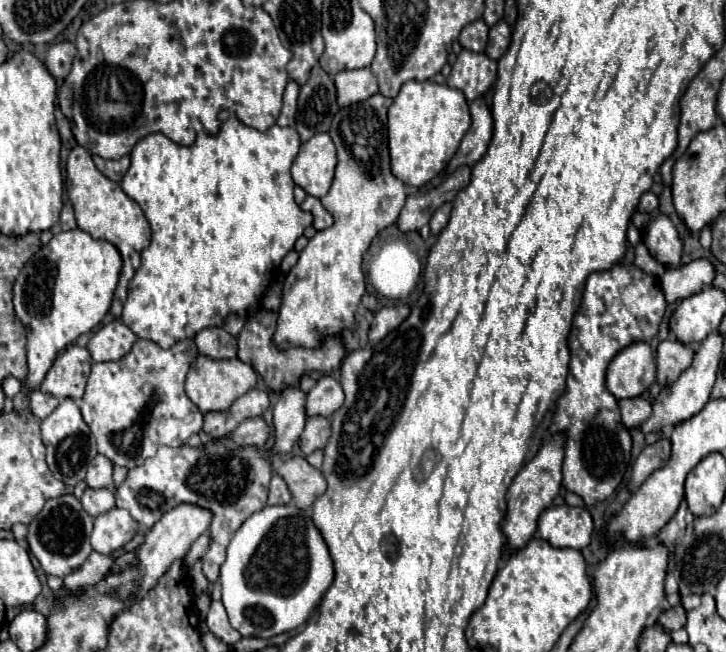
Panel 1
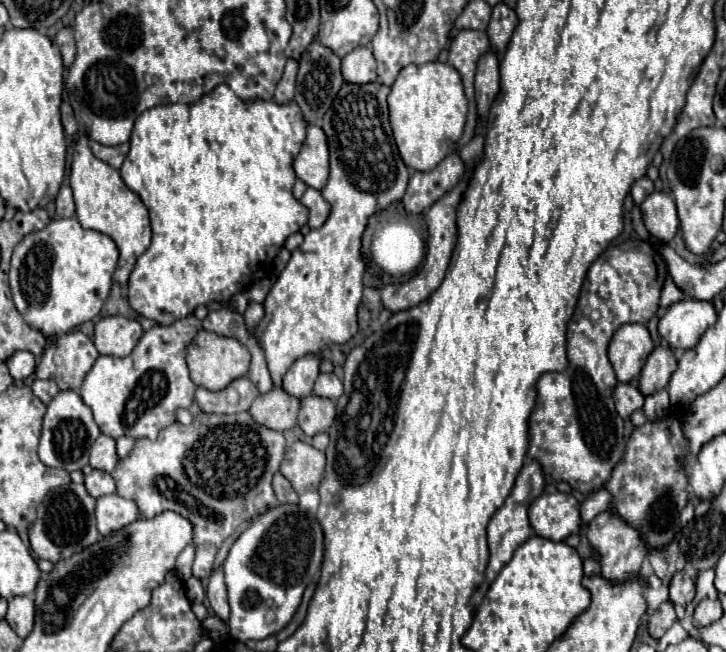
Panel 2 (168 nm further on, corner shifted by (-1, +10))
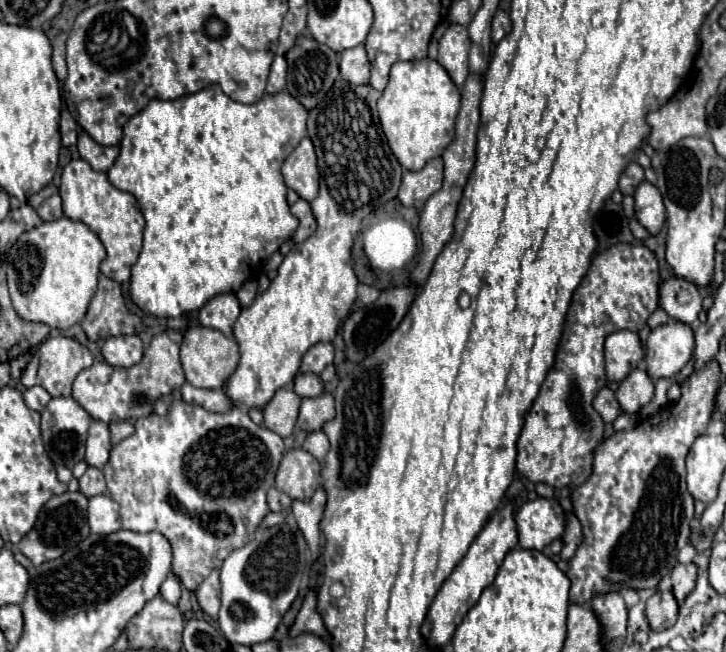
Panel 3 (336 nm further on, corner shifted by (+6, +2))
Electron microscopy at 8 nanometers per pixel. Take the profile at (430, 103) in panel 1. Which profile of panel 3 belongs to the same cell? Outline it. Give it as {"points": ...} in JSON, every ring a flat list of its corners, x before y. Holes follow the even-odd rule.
{"points":[[427,57,417,63,401,61,393,65,389,85,377,101,377,109,387,143,405,169,421,171,429,159,441,157,451,145,455,139,459,99,457,85,437,61]]}

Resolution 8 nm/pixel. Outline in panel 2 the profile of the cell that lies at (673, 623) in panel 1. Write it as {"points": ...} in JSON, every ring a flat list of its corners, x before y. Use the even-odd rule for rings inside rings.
{"points":[[676,571,670,581,670,601,674,605,688,605,694,599,694,579,686,571]]}

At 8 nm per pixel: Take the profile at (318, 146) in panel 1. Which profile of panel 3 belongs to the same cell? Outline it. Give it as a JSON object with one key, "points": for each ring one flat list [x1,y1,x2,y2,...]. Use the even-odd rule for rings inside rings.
{"points":[[309,137,301,139,297,149,283,163,283,179,289,189,293,189,301,199,313,201,319,191,319,169,317,155]]}

